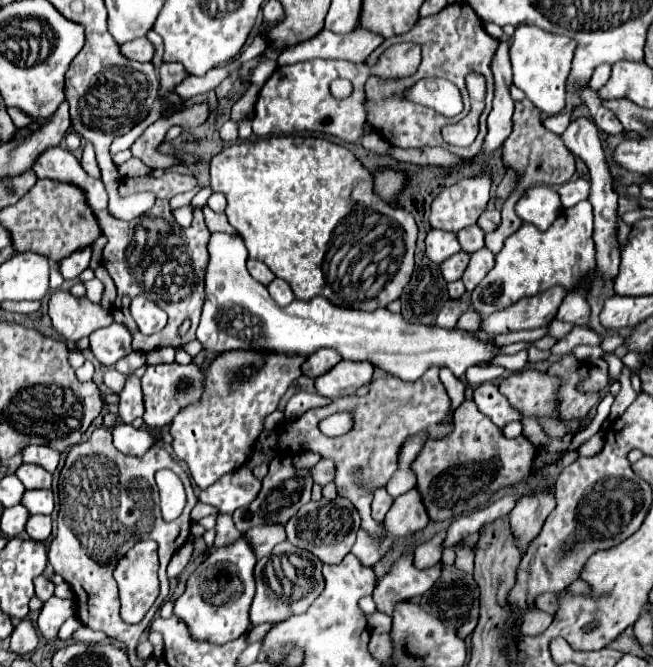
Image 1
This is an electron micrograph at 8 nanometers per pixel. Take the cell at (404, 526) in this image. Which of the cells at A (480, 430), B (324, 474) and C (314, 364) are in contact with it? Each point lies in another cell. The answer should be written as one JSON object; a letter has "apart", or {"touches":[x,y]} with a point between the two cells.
{"A":{"touches":[423,504]},"B":"apart","C":"apart"}

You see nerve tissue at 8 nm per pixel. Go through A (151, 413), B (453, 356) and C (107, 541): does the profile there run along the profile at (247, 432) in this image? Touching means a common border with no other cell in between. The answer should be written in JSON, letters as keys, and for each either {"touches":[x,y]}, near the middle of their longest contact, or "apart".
{"A":{"touches":[198,401]},"B":{"touches":[262,350]},"C":{"touches":[181,463]}}

